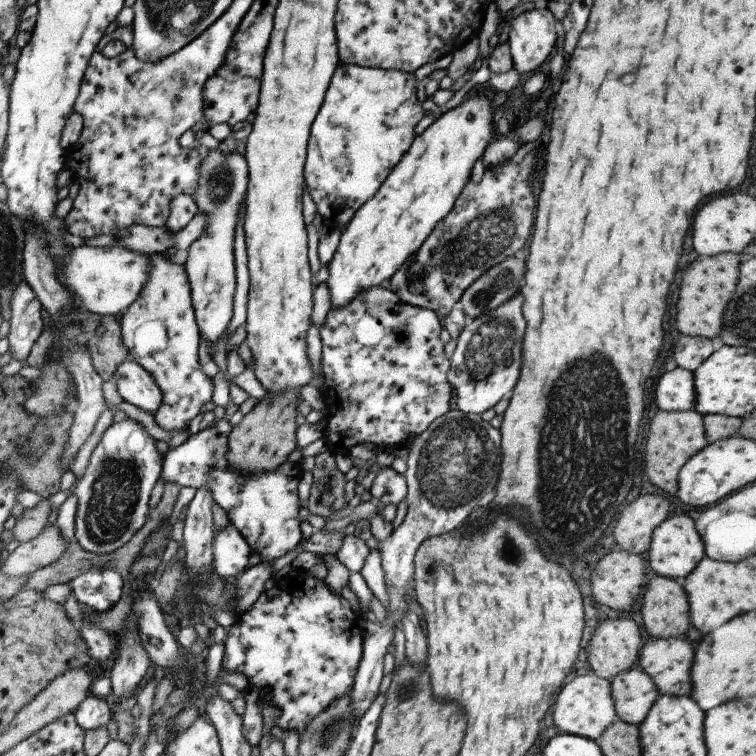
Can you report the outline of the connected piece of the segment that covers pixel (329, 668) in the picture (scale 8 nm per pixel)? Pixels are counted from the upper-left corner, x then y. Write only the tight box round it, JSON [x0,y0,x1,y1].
[221,569,367,736]

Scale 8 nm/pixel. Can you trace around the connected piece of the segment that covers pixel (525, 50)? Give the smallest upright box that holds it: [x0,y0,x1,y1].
[507,4,560,77]

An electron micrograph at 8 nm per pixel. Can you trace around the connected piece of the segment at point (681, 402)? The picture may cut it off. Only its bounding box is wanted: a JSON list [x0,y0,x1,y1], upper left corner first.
[653,367,695,412]

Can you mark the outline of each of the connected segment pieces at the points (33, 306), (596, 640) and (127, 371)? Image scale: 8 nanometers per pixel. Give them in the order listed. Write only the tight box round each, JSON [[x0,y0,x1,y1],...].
[[7,277,45,362],[587,618,641,681],[113,358,162,414]]

